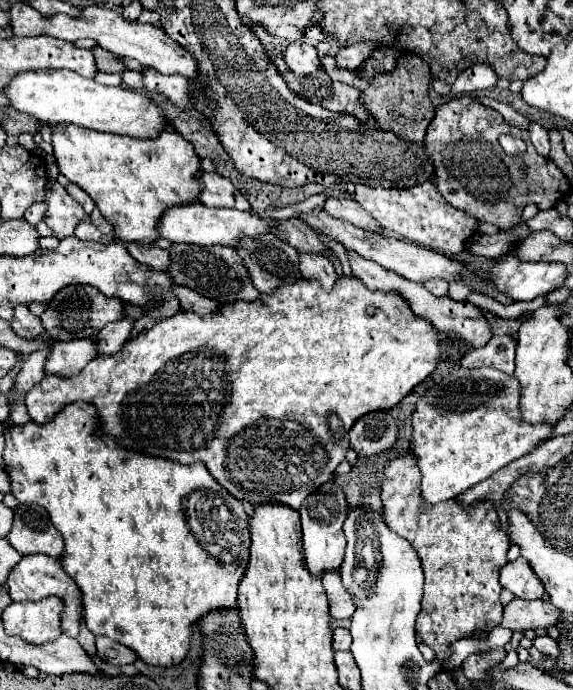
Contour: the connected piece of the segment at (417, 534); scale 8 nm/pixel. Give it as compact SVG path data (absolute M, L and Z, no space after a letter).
M404 453L392 461L386 463L384 469L384 483L382 483L382 507L384 507L384 519L390 525L392 531L402 535L404 539L414 545L422 559L424 567L424 597L422 597L422 611L416 621L416 631L420 633L422 641L428 643L436 651L436 659L444 661L448 657L448 645L456 639L472 635L476 629L492 629L502 619L502 603L500 603L500 591L502 585L498 583L498 569L508 563L508 549L510 539L500 529L498 513L492 501L476 501L468 507L464 507L458 499L450 499L446 503L428 505L422 501L420 481L422 473L416 463L414 453Z

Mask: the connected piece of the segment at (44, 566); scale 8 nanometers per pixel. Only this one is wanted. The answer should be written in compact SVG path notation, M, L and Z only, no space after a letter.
M42 553L36 555L26 555L24 559L20 559L20 563L10 571L8 581L6 581L8 593L12 597L12 601L36 601L36 599L44 599L48 595L58 595L64 599L66 609L62 615L62 629L68 637L78 637L78 623L80 623L80 607L82 607L82 599L80 599L80 589L74 583L74 579L70 579L66 575L66 571L62 569L60 561L54 557L46 557Z

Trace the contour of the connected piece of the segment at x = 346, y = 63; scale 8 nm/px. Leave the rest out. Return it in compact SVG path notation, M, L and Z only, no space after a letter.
M356 43L350 47L342 47L336 53L336 65L342 69L358 69L368 57L368 53L370 53L370 43Z

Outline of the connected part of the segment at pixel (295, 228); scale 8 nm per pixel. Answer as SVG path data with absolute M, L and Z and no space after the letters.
M292 217L292 219L284 219L284 221L276 221L278 225L274 227L276 229L276 235L296 247L300 253L322 253L326 247L322 245L322 241L318 239L318 235L312 231L310 225L306 225L302 219L298 217Z

